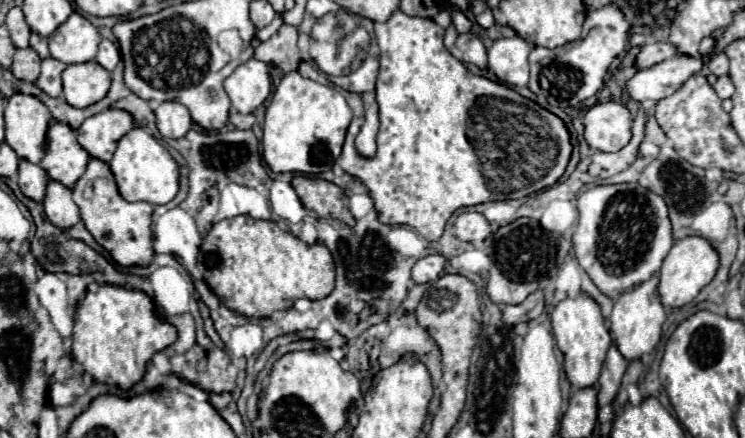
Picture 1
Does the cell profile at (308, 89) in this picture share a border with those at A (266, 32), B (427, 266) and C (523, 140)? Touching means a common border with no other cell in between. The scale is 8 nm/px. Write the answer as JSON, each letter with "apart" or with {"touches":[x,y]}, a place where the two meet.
{"A":"apart","B":"apart","C":{"touches":[349,107]}}

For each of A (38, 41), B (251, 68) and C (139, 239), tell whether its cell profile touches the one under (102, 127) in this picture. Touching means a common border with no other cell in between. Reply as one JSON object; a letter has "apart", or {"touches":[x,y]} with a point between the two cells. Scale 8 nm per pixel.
{"A":"apart","B":"apart","C":{"touches":[100,160]}}

